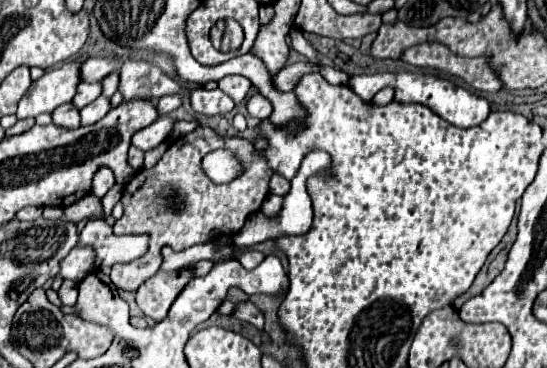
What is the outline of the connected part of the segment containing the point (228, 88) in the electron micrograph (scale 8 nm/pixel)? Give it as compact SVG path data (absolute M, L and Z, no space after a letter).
M227 75L217 82L218 87L229 95L237 104L241 103L248 91L251 82L242 75Z

